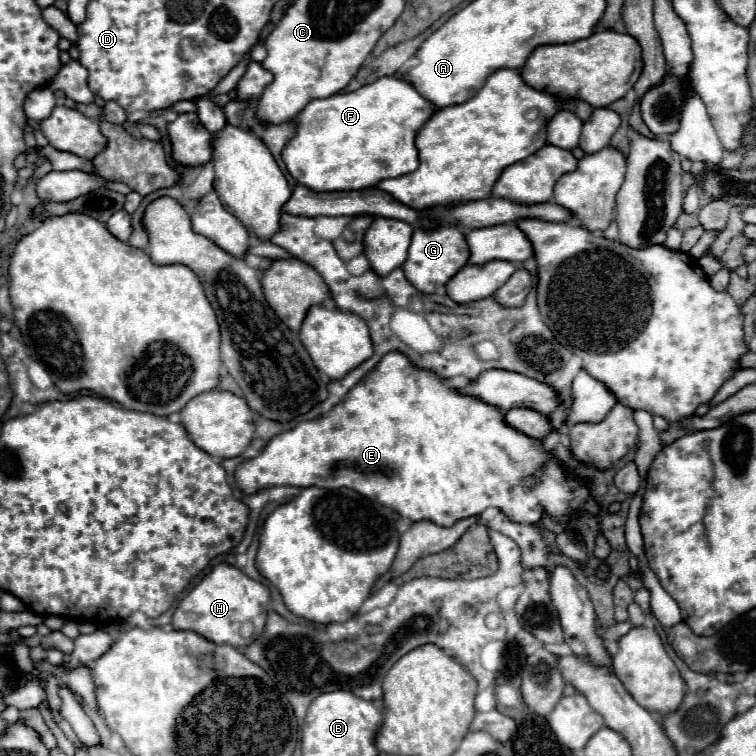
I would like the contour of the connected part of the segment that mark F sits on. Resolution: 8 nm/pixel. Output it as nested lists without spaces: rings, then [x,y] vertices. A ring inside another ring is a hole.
[[[382,77],[352,93],[310,101],[298,115],[296,135],[282,159],[292,177],[312,191],[376,187],[382,179],[416,171],[420,165],[416,135],[434,113],[434,103],[422,97],[404,77]]]

